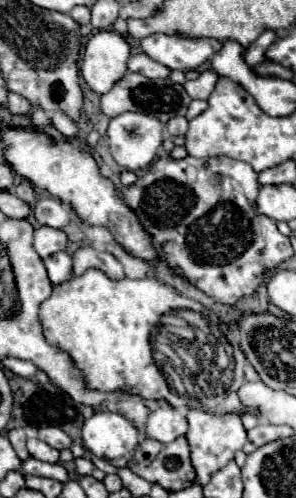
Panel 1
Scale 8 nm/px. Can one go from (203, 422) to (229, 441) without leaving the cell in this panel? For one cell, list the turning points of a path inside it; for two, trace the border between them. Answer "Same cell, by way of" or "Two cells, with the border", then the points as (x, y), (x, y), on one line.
Same cell, by way of (218, 431)

